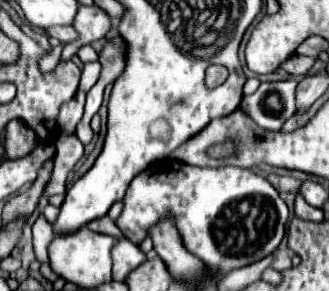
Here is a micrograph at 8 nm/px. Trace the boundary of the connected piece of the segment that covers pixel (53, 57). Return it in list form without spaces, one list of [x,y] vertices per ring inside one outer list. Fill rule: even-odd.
[[[59,44],[44,55],[39,61],[39,67],[43,72],[52,71],[58,64],[64,45]]]

